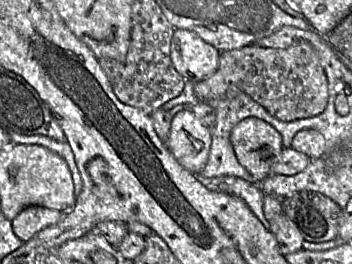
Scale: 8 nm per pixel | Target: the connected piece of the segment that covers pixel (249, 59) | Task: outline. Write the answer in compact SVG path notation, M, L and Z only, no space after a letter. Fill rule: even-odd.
M300 42L281 48L264 48L256 44L239 49L220 52L217 70L209 77L197 81L193 86L198 100L208 102L225 96L246 94L264 107L270 115L280 121L295 121L321 114L328 102L328 82L318 54L308 42Z

